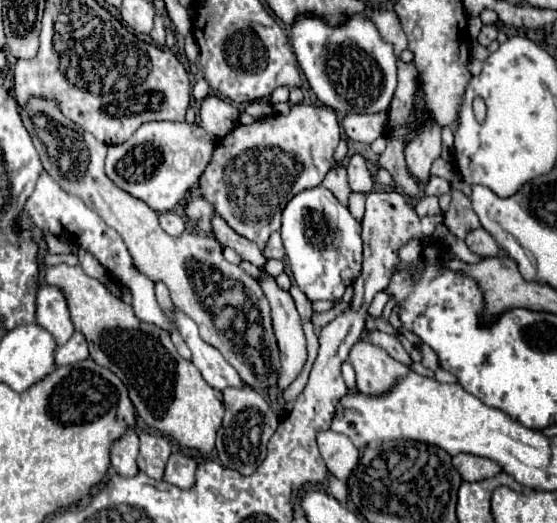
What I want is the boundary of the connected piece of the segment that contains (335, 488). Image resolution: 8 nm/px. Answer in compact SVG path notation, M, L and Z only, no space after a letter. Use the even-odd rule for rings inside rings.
M333 475L329 477L329 483L327 483L327 487L329 487L329 493L339 501L339 503L347 503L347 497L349 497L349 493L347 493L347 485L345 483L341 483L339 479L335 479Z

